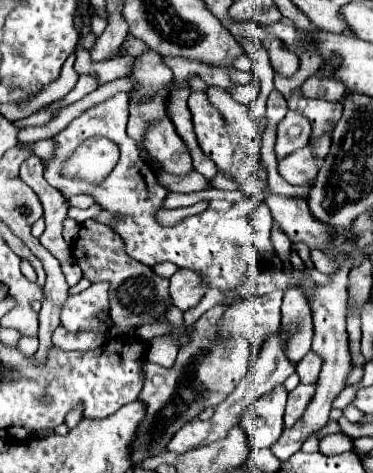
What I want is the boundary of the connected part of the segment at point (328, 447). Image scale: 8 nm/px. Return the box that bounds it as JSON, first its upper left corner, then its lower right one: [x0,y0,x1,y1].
[319,433,353,455]

